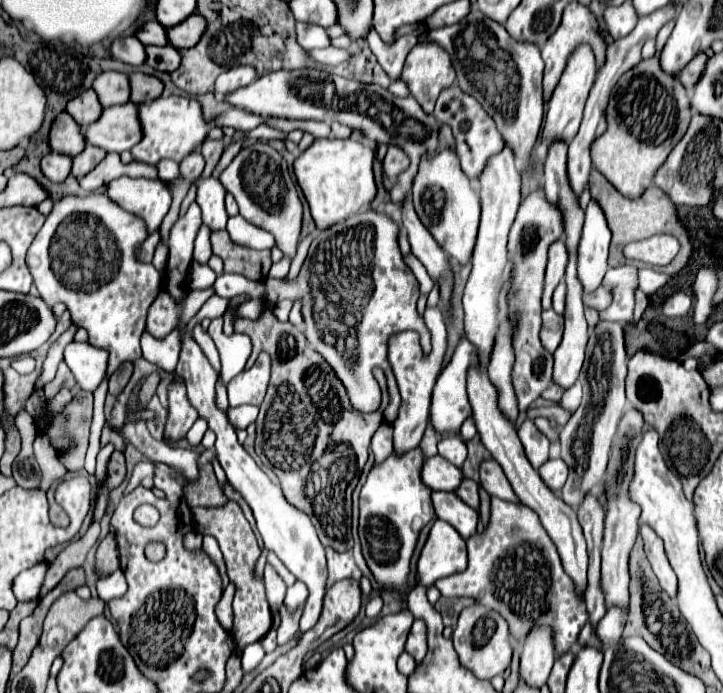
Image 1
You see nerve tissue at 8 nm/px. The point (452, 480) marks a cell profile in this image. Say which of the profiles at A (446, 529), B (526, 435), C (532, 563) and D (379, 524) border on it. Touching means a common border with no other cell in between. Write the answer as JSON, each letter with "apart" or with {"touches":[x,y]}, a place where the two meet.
{"A":"apart","B":"apart","C":"apart","D":{"touches":[422,478]}}

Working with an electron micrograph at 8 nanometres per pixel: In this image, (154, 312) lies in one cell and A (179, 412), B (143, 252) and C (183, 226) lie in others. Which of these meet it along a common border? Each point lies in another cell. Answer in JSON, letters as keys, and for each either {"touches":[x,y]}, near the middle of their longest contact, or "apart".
{"A":"apart","B":"apart","C":{"touches":[173,295]}}

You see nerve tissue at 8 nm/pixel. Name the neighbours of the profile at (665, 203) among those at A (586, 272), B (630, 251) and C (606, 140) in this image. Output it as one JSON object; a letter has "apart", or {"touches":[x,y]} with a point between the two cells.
{"A":{"touches":[607,222]},"B":{"touches":[641,239]},"C":{"touches":[616,187]}}

